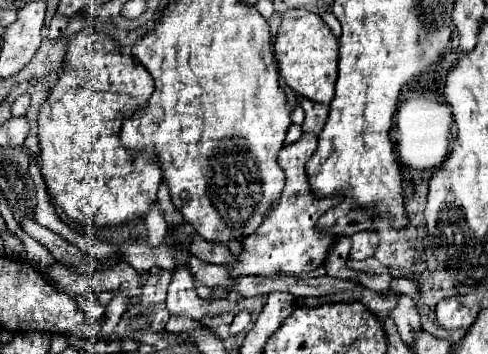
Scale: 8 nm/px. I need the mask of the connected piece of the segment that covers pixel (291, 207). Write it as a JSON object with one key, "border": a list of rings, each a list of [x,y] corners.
{"border":[[[304,133],[296,143],[286,145],[278,153],[278,165],[286,173],[286,183],[282,189],[280,199],[270,207],[266,217],[262,219],[262,225],[248,237],[242,239],[242,253],[236,255],[236,263],[228,265],[230,279],[236,281],[246,275],[294,275],[302,277],[314,269],[318,269],[332,249],[336,235],[328,231],[318,231],[318,219],[332,207],[340,203],[340,197],[336,199],[316,199],[316,195],[310,189],[308,177],[306,177],[306,161],[316,153],[316,135]]]}

